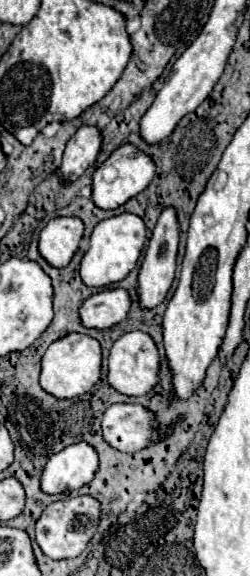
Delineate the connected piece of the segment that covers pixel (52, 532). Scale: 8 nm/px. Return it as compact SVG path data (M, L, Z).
M77 495L67 501L51 503L37 521L37 543L51 559L73 559L83 553L99 527L101 503L91 495Z

